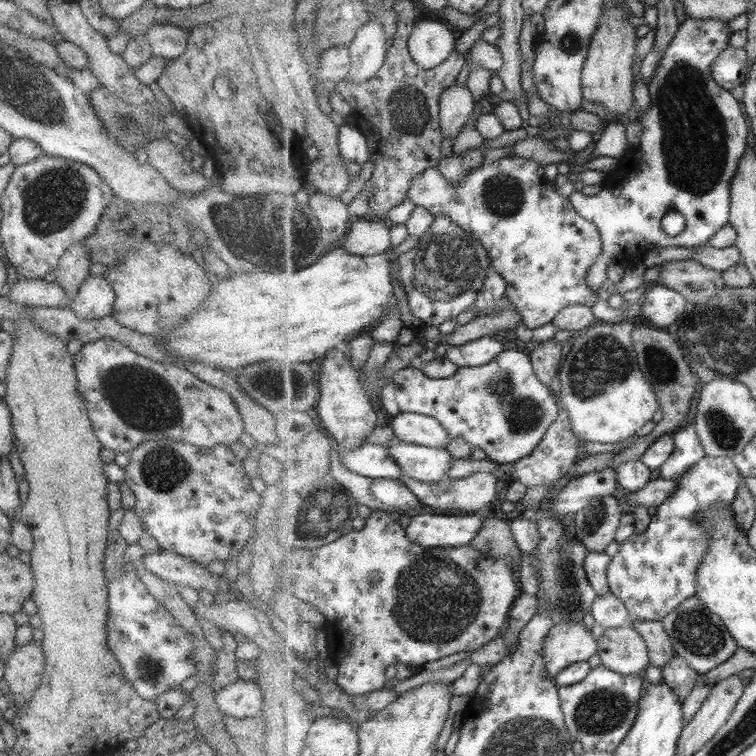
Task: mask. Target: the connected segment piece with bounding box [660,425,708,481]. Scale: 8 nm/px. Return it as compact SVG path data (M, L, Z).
M694 425L680 429L673 436L676 445L674 454L660 472L663 479L677 481L708 455Z

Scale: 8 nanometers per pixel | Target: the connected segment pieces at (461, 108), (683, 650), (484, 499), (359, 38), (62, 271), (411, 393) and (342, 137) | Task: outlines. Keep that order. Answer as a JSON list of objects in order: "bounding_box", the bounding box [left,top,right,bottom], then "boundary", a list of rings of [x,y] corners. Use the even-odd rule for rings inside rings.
[{"bounding_box":[440,82,475,140],"boundary":[[[455,82],[448,90],[443,92],[440,104],[440,119],[445,138],[454,140],[467,124],[467,120],[475,115],[475,93],[467,86],[463,87]]]},{"bounding_box":[662,597,740,675],"boundary":[[[699,597],[688,598],[662,621],[677,654],[683,656],[698,673],[706,675],[716,666],[727,662],[740,646],[723,619],[702,605]]]},{"bounding_box":[399,472,499,515],"boundary":[[[479,472],[460,480],[454,480],[450,477],[443,478],[443,480],[434,484],[415,480],[415,478],[410,478],[410,476],[405,474],[401,475],[399,480],[419,498],[423,505],[428,505],[433,508],[435,513],[444,515],[457,514],[459,512],[472,514],[476,510],[481,510],[484,506],[489,507],[498,497],[497,482],[499,482],[499,478],[491,473]]]},{"bounding_box":[345,18,388,84],"boundary":[[[372,18],[350,44],[351,70],[345,82],[363,84],[374,78],[385,64],[388,50],[383,26]]]},{"bounding_box":[53,242,89,299],"boundary":[[[83,242],[75,243],[59,257],[59,262],[53,271],[55,283],[65,291],[65,297],[71,299],[77,294],[79,285],[89,275],[89,257],[87,247]]]},{"bounding_box":[380,346,560,464],"boundary":[[[511,346],[485,366],[459,367],[455,376],[447,378],[431,378],[417,364],[411,364],[393,375],[380,400],[393,417],[418,413],[438,419],[451,438],[462,437],[499,464],[515,464],[534,454],[560,416],[553,388],[543,385],[535,374],[530,354]]]},{"bounding_box":[338,123,369,165],"boundary":[[[345,123],[338,130],[338,147],[345,160],[359,165],[369,161],[367,137],[354,123]]]}]

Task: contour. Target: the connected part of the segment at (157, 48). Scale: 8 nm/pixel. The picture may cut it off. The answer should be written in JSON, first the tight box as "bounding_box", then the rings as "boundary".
{"bounding_box":[145,25,188,58],"boundary":[[[155,25],[145,32],[153,57],[177,58],[185,52],[188,31],[177,25]]]}

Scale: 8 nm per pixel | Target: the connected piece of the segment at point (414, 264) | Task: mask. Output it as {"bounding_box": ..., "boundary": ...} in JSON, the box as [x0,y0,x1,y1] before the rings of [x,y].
{"bounding_box":[397,215,492,326],"boundary":[[[447,215],[436,217],[430,230],[419,238],[418,244],[397,259],[409,307],[423,326],[441,326],[449,320],[457,320],[467,309],[474,308],[492,264],[487,247]]]}

